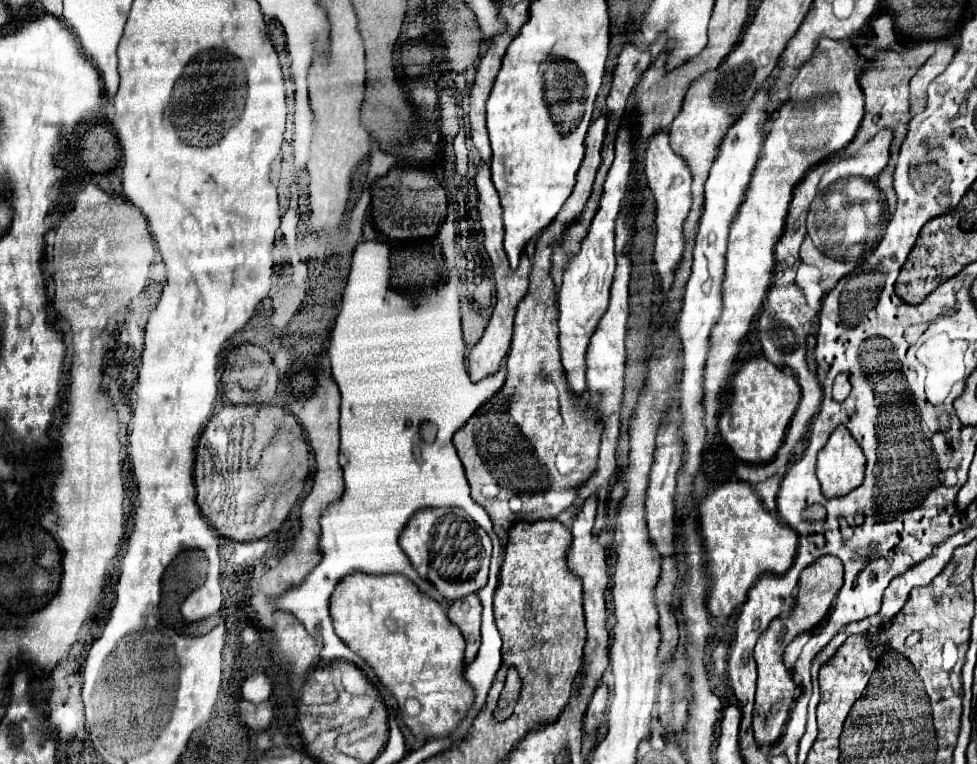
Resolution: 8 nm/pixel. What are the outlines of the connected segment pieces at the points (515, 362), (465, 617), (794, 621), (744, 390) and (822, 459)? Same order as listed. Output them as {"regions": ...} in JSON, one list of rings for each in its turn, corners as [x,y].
{"regions":[[[[606,117],[596,119],[586,135],[586,157],[582,161],[582,167],[578,171],[578,183],[564,203],[560,215],[556,221],[542,233],[536,245],[532,273],[530,273],[530,285],[526,297],[520,301],[514,321],[514,337],[512,347],[508,353],[508,379],[502,389],[486,407],[478,411],[478,417],[472,417],[458,435],[454,435],[454,447],[458,451],[458,457],[464,465],[472,499],[486,509],[494,523],[494,531],[500,537],[502,547],[506,547],[508,541],[508,529],[516,521],[540,521],[540,519],[556,519],[562,511],[566,511],[578,493],[578,485],[588,481],[596,473],[596,461],[600,451],[600,433],[602,423],[596,419],[594,411],[588,407],[586,397],[574,397],[568,391],[568,383],[564,377],[564,369],[560,363],[560,349],[558,349],[558,309],[556,309],[556,287],[550,277],[550,259],[552,259],[552,247],[554,241],[562,237],[564,229],[578,219],[580,211],[584,209],[590,193],[592,183],[596,177],[596,171],[600,167],[600,151],[606,131]]],[[[468,595],[466,599],[458,599],[448,609],[448,619],[462,631],[466,639],[466,653],[464,663],[472,663],[474,655],[480,647],[480,613],[482,605],[478,595]]],[[[824,555],[816,563],[806,567],[800,575],[800,583],[798,583],[800,589],[798,589],[798,601],[796,601],[794,611],[786,617],[774,619],[770,623],[770,627],[760,635],[760,639],[754,647],[754,659],[758,665],[758,689],[756,689],[752,729],[754,729],[756,743],[770,745],[780,739],[784,725],[788,721],[790,703],[792,703],[794,691],[796,691],[792,673],[784,667],[784,661],[782,661],[784,649],[788,647],[788,643],[792,643],[792,639],[796,635],[800,635],[804,631],[812,631],[824,621],[824,617],[828,615],[828,611],[832,607],[834,597],[838,595],[838,591],[844,583],[842,575],[844,575],[844,565],[838,557],[832,557],[832,555]]],[[[766,359],[746,361],[732,379],[732,393],[726,397],[720,417],[720,435],[736,457],[746,463],[768,463],[782,445],[788,423],[798,407],[800,387],[794,375],[788,375]]],[[[836,427],[826,447],[818,453],[816,475],[820,479],[822,495],[842,497],[862,485],[866,471],[866,457],[858,441],[848,435],[848,429]]]]}

